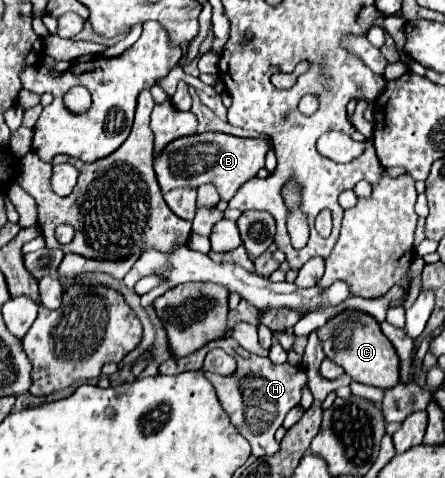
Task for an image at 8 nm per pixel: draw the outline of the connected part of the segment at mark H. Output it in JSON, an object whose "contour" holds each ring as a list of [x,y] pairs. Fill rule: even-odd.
{"contour":[[[232,336],[222,338],[222,340],[212,340],[210,344],[206,344],[198,352],[192,352],[190,356],[170,358],[170,360],[162,362],[158,370],[160,370],[160,374],[200,370],[206,352],[210,352],[212,348],[222,348],[236,360],[236,372],[230,374],[230,376],[206,374],[206,378],[214,384],[216,396],[218,396],[222,408],[226,410],[226,414],[230,416],[232,424],[250,442],[252,454],[256,458],[278,452],[280,444],[276,442],[274,432],[282,426],[286,412],[300,402],[300,390],[308,382],[304,370],[300,366],[290,366],[288,362],[286,364],[272,364],[270,358],[262,358],[262,356],[256,356],[256,354],[244,350]]]}

